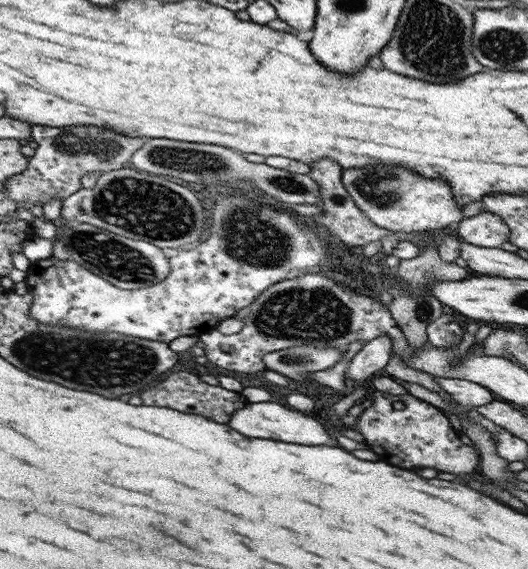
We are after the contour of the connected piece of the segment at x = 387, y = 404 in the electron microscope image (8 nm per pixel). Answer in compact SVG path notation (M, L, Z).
M372 389L369 392L372 402L363 409L356 419L354 430L358 430L364 436L366 446L382 458L382 462L398 466L398 468L436 468L440 472L452 472L452 474L468 474L479 464L479 455L473 446L464 446L458 440L458 432L449 426L448 419L438 408L424 402L409 393L403 395L391 395Z

